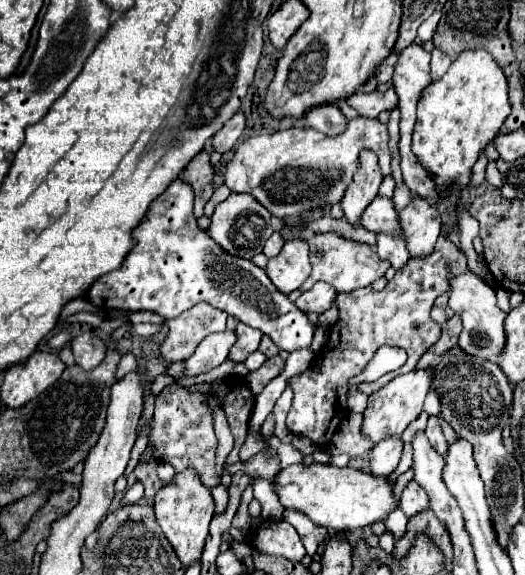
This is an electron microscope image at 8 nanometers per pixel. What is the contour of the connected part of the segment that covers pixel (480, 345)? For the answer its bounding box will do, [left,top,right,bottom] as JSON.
[447,270,507,360]

